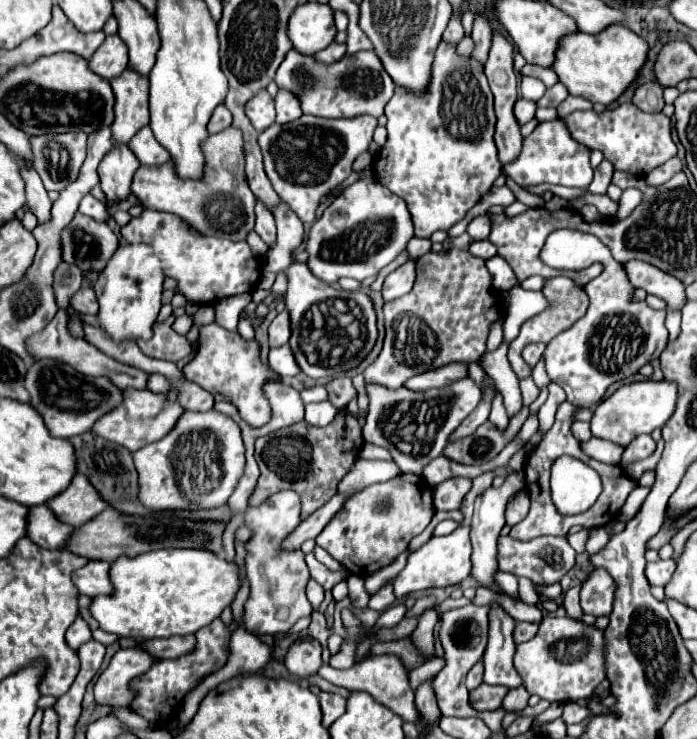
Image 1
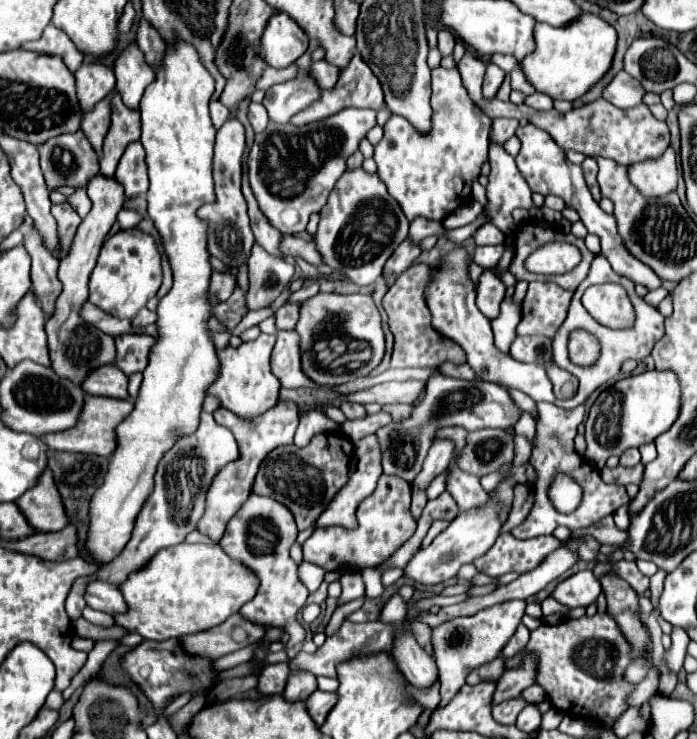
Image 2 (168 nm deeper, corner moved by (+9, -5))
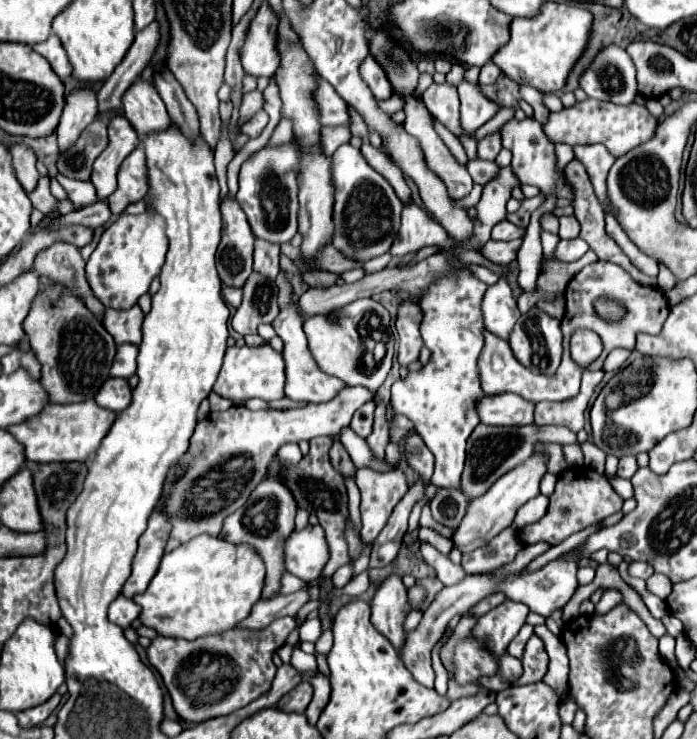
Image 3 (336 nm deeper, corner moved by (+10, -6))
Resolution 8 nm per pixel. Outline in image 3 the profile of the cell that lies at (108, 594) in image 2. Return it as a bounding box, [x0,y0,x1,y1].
[108,595,140,629]

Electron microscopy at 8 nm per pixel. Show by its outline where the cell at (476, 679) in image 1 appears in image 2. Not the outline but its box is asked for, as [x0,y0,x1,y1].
[467,658,503,684]

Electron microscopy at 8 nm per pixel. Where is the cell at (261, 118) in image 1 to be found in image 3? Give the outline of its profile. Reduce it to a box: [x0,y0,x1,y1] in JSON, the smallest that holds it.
[240,111,268,137]

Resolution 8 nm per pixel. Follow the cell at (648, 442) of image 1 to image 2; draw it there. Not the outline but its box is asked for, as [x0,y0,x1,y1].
[621,448,641,466]

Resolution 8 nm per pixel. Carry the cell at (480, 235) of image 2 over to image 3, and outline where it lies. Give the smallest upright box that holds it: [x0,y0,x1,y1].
[492,219,524,241]

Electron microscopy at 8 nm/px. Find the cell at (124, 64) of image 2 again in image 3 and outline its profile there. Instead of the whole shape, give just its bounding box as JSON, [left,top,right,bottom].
[122,83,172,139]

